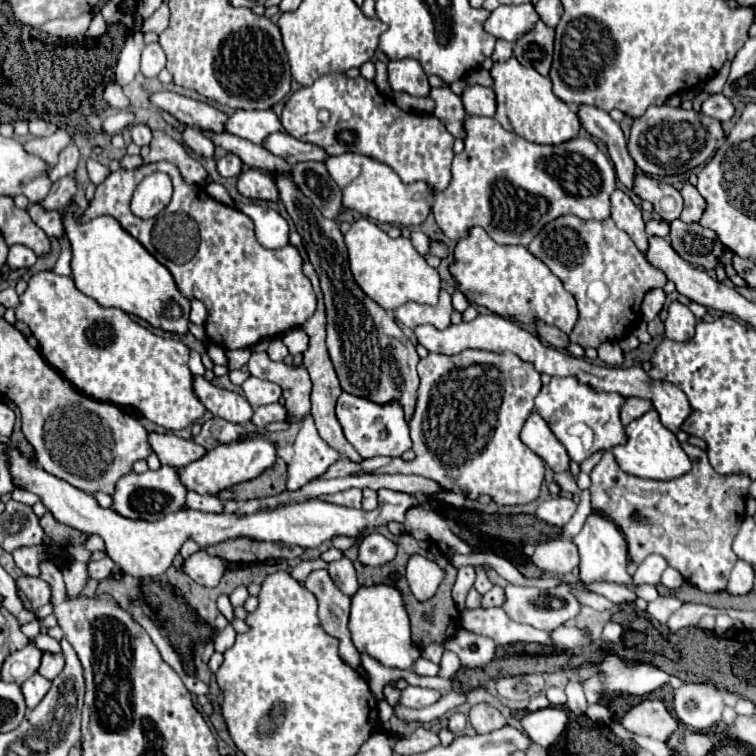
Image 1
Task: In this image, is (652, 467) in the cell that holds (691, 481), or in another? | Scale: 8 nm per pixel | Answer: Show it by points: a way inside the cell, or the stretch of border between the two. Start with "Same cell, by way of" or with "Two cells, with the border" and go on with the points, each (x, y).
Two cells, with the border (611, 451), (618, 466), (624, 472), (638, 478), (666, 481), (679, 478), (691, 470), (690, 457), (682, 450), (681, 444)

